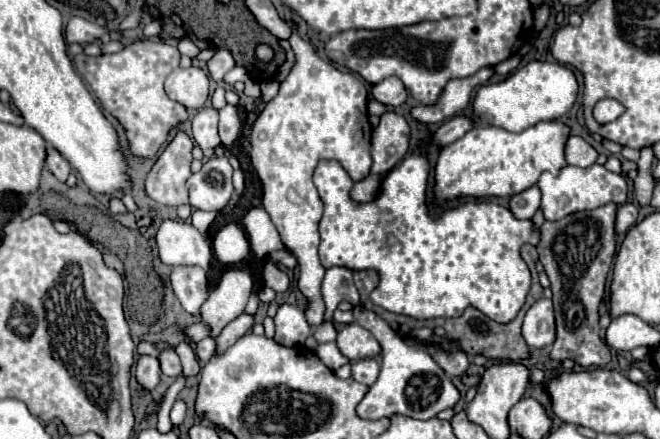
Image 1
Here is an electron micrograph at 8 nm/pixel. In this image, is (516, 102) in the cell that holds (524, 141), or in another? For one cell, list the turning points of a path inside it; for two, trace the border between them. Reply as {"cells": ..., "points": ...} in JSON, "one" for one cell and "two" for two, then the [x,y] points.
{"cells":"two","points":[[479,123],[498,126],[509,132],[519,133],[539,122],[559,120]]}

